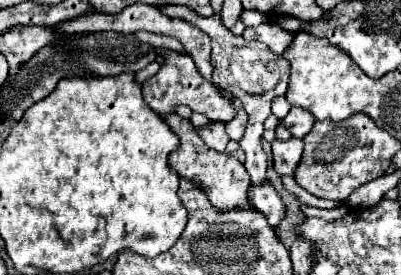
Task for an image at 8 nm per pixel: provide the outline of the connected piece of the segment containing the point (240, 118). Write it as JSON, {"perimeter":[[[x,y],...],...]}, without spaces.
{"perimeter":[[[219,89],[219,93],[221,93],[223,97],[231,97],[231,103],[233,103],[233,107],[235,107],[235,119],[231,119],[231,121],[225,125],[225,131],[227,131],[229,139],[241,139],[241,135],[245,133],[245,125],[247,125],[247,113],[245,113],[241,101],[235,99],[231,93],[227,93],[227,91],[223,91],[223,89]]]}

